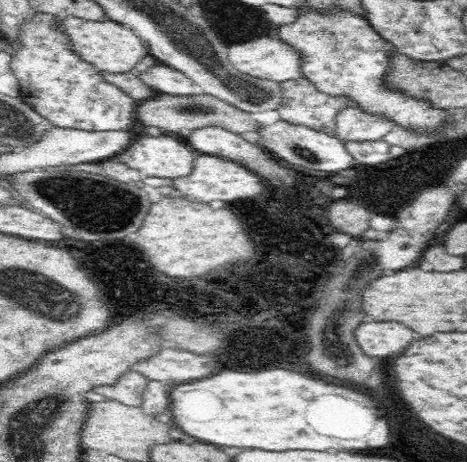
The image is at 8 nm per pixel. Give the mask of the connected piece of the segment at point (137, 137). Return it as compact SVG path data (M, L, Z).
M133 134L130 144L113 158L125 164L128 168L141 172L143 177L157 176L158 178L164 178L186 176L190 172L192 159L196 155L191 148L180 144L176 138L170 135L149 136L146 134Z

